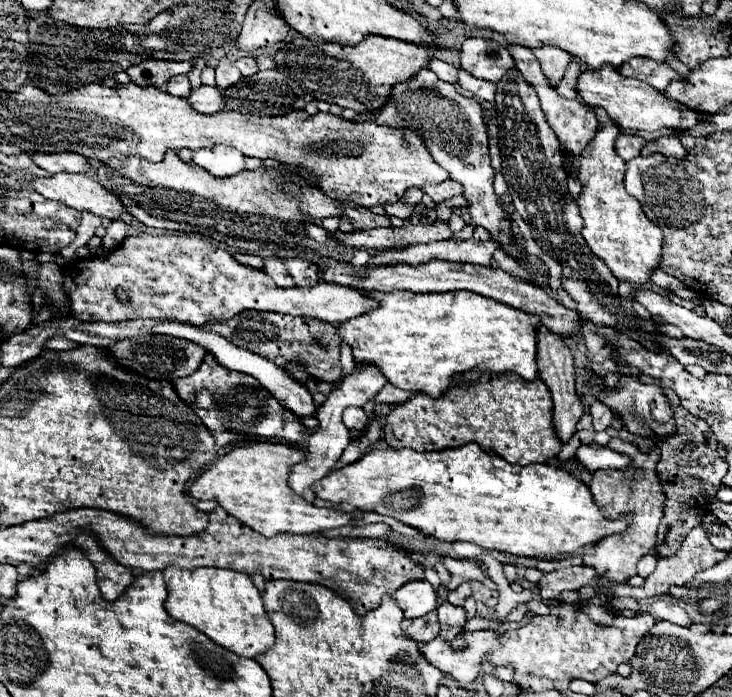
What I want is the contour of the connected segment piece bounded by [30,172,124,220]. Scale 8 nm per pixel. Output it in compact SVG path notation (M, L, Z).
M60 172L50 178L32 176L30 186L50 200L60 200L76 210L94 212L100 218L116 220L118 214L124 212L118 196L108 192L98 180L92 180L92 176L86 174Z

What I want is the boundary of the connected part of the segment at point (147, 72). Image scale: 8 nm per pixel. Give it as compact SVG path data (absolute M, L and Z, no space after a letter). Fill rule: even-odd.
M146 60L136 66L130 66L126 72L130 74L132 82L140 86L158 86L164 88L164 84L176 76L184 74L192 68L192 62L168 62L168 60Z

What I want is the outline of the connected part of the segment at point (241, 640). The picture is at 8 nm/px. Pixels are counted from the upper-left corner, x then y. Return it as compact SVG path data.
M168 566L164 570L164 580L168 584L168 598L164 606L172 618L194 626L210 640L238 656L256 658L272 648L274 626L268 620L260 592L248 574L222 568L180 570L176 566Z

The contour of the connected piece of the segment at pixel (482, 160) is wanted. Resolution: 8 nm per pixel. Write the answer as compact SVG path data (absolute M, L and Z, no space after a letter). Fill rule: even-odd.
M424 68L416 76L392 86L388 102L378 112L366 112L356 118L356 122L372 120L376 124L384 124L390 128L400 128L416 132L434 156L434 160L450 174L452 180L460 182L464 188L464 198L468 202L468 212L476 226L484 226L490 230L492 238L498 240L510 254L518 254L512 246L512 230L508 214L498 206L492 182L494 170L488 154L488 136L482 116L482 106L474 98L466 98L456 92L456 88L448 82L442 82L432 70Z

